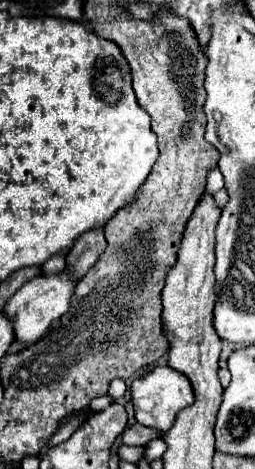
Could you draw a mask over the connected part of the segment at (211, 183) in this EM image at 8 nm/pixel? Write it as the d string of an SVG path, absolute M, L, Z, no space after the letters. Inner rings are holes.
M212 168L210 172L208 172L208 184L206 184L206 188L208 188L208 192L210 194L214 194L216 190L220 190L224 186L224 178L222 178L222 172L218 170L218 168Z

